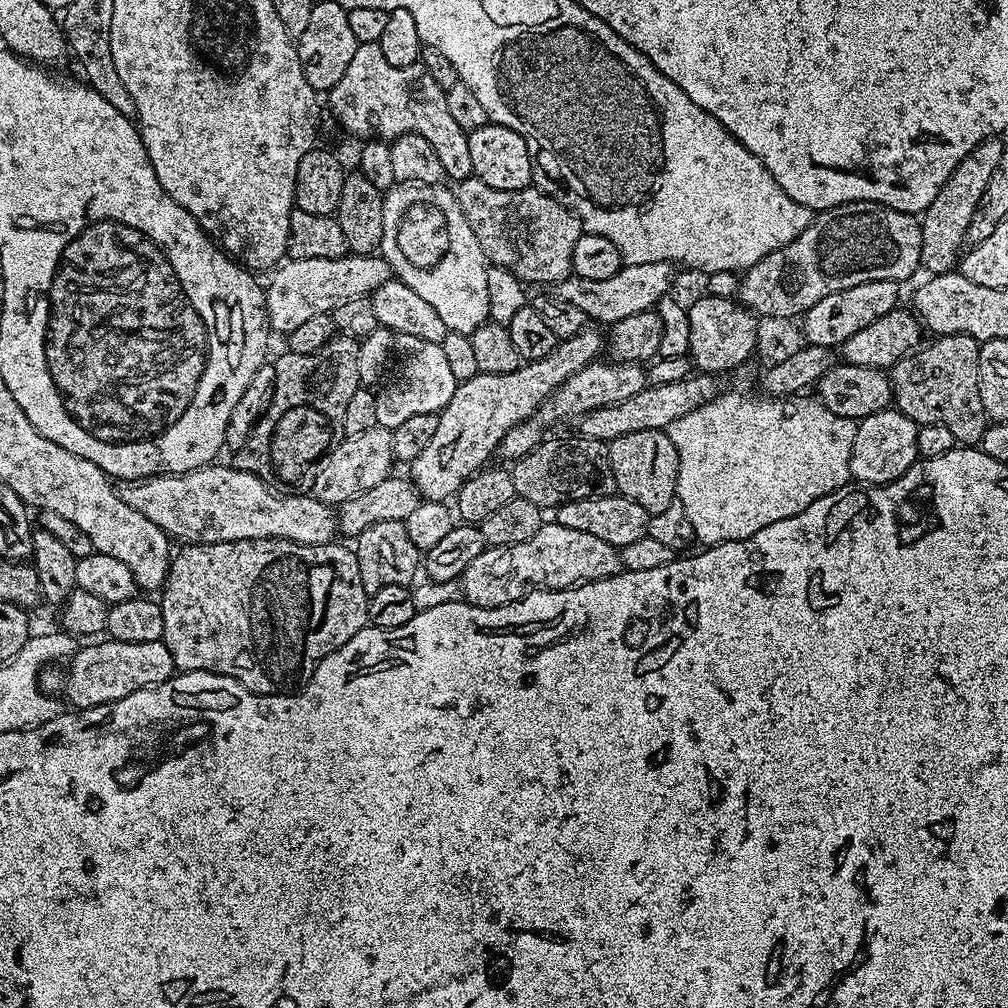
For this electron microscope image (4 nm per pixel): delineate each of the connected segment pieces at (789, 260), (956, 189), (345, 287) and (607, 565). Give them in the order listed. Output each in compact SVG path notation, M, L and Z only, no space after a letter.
M812 232L808 236L798 234L786 246L766 254L753 268L743 273L738 298L745 307L751 308L757 317L770 320L792 320L803 316L814 302L822 302L826 294L841 292L843 288L858 286L860 276L844 276L844 280L824 280L816 272L816 252L812 252Z
M989 138L974 146L974 150L958 162L954 174L950 174L942 190L938 190L938 198L934 198L934 202L930 202L928 209L922 213L924 246L920 263L925 273L947 272L957 261L956 250L961 249L966 226L970 226L970 218L974 218L974 210L982 194L986 194L986 186L990 186L990 178L994 178L994 170L998 170L1005 150L1006 144L1000 138Z
M349 254L338 258L289 259L281 263L271 276L272 281L266 284L264 297L264 306L268 309L268 327L273 333L287 334L298 330L298 326L309 318L331 313L338 302L346 302L355 296L368 296L382 282L390 279L390 269L379 254Z
M555 522L541 523L538 534L528 540L528 556L522 556L522 564L518 566L518 594L523 596L533 589L555 590L558 588L575 588L576 585L589 580L601 580L614 576L621 571L620 553L611 544L602 542L602 538L594 538L594 534L586 534L582 530L570 530L570 526L562 526Z

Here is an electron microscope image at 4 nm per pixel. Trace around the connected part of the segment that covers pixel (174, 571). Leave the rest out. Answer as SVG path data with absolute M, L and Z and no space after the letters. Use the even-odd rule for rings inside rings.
M269 538L267 540L227 540L226 542L218 542L217 544L193 544L189 543L180 553L171 557L168 566L168 579L164 581L162 595L164 600L159 601L162 610L162 626L164 627L164 635L162 637L165 646L170 650L170 654L174 658L177 669L180 672L213 672L219 676L229 676L232 680L237 680L243 688L248 688L251 692L258 693L259 696L275 696L277 694L288 694L297 686L303 685L314 674L314 670L318 667L331 652L338 651L342 646L346 646L346 642L350 642L350 638L354 638L354 634L358 634L364 628L369 627L368 623L368 597L369 592L362 586L362 574L358 570L358 558L355 551L351 547L343 548L340 542L331 544L299 544L293 540L277 540Z

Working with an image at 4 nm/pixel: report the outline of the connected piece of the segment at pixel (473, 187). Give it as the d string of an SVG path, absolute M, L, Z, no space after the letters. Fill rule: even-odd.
M469 178L459 181L455 194L485 257L495 267L510 270L528 286L556 286L573 275L574 246L582 235L582 221L573 209L536 187L494 190L486 182Z

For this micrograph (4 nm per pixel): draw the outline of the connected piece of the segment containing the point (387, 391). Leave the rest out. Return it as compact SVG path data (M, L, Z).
M413 336L403 337L402 348L403 344L408 353L404 356L404 365L401 366L396 381L389 388L381 387L376 392L378 425L389 430L402 426L402 422L410 418L418 418L418 414L443 412L450 398L454 398L454 390L457 386L457 380L450 370L442 344L426 342L422 338Z

